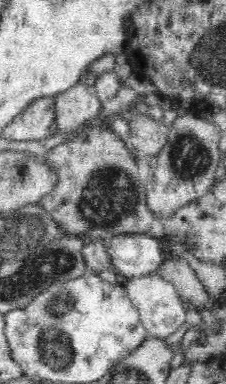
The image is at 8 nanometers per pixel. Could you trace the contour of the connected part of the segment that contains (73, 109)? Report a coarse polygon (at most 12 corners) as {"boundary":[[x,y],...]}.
{"boundary":[[79,80],[56,99],[59,132],[100,117],[94,84]]}

